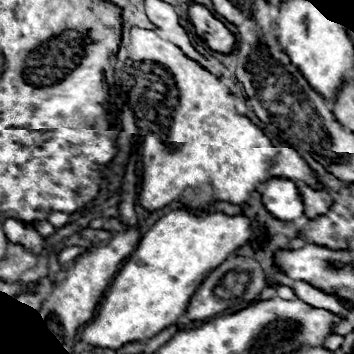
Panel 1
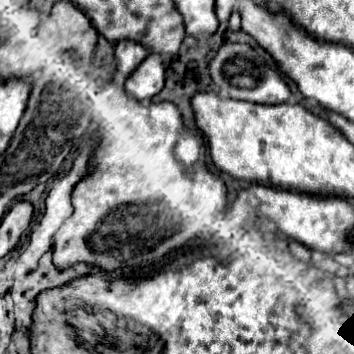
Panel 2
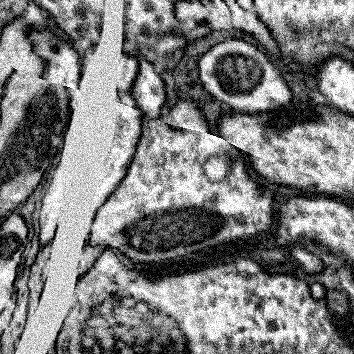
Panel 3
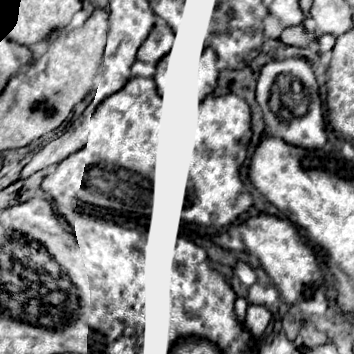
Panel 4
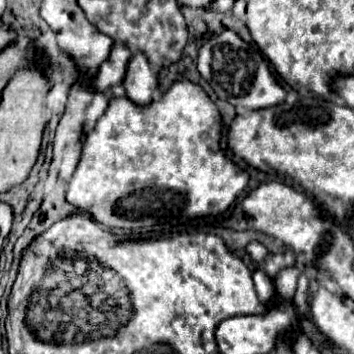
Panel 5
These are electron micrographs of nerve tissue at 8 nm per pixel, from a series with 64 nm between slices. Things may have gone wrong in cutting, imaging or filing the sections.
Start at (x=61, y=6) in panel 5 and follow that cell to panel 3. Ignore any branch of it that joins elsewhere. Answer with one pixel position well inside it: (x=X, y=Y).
(x=62, y=71)

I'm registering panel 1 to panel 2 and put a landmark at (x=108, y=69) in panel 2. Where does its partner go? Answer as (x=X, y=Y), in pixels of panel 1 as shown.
(x=308, y=172)

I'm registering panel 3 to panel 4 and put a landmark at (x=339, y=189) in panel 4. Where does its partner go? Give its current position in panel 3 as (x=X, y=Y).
(x=322, y=137)

